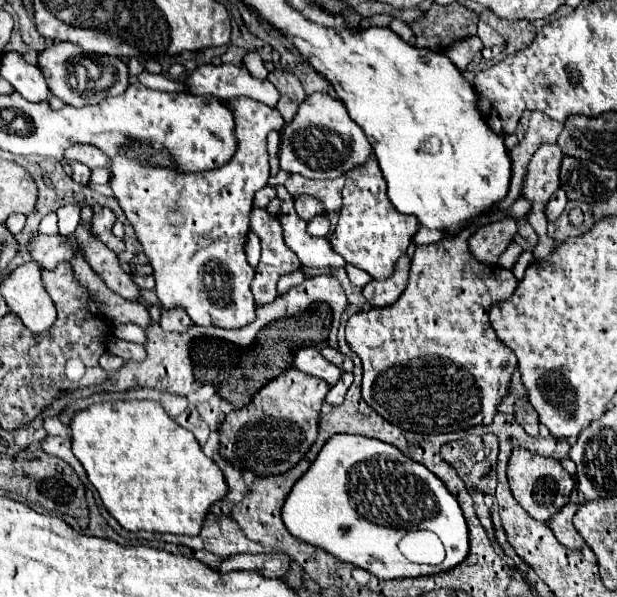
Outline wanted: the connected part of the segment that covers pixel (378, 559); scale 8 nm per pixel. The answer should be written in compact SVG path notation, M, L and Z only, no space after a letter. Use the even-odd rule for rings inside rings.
M337 434L327 440L311 468L289 492L283 504L283 522L295 538L369 570L381 580L447 572L469 554L467 522L445 484L395 446L367 436ZM411 530L435 532L445 544L445 562L439 566L409 562L397 544Z

